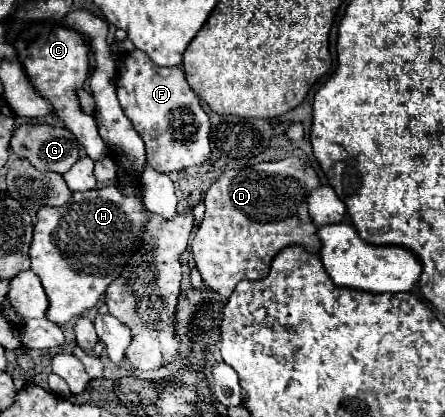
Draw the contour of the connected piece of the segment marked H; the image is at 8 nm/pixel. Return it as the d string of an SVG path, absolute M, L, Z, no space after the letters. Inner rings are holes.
M118 185L72 193L70 203L62 207L42 207L36 213L30 261L50 301L46 319L62 325L94 309L130 255L142 247L146 223L144 203L136 195L122 195Z

